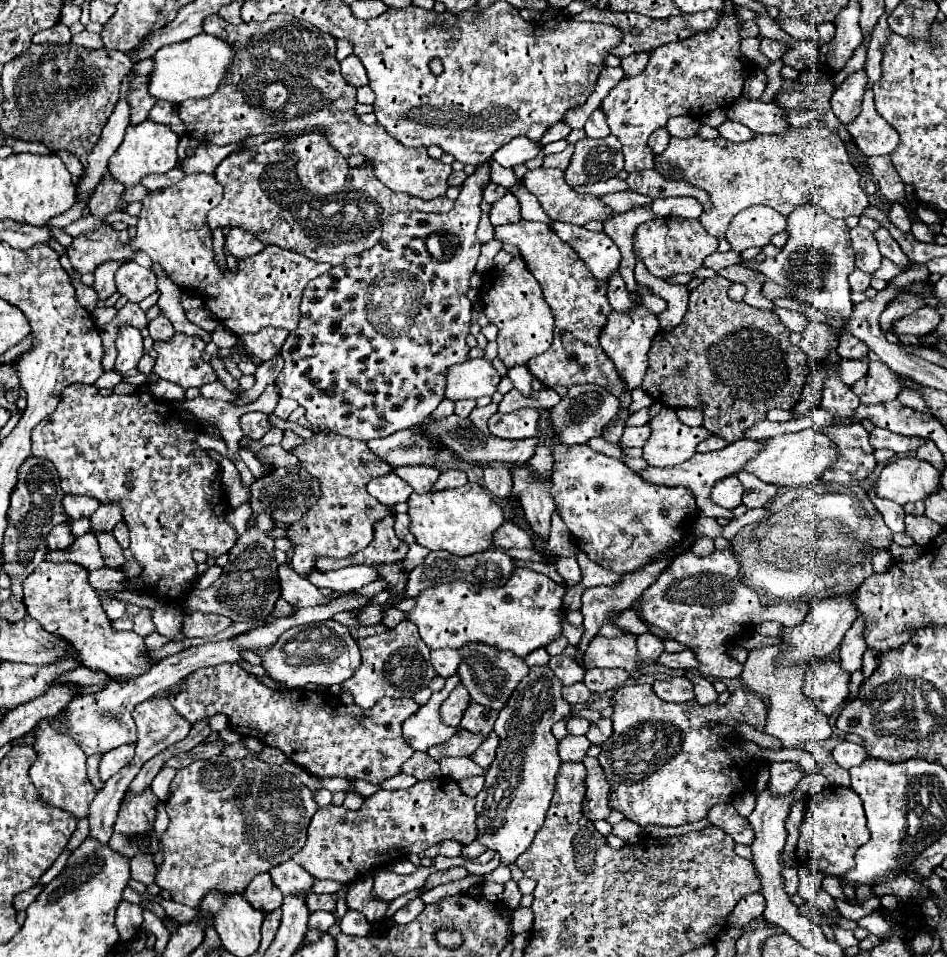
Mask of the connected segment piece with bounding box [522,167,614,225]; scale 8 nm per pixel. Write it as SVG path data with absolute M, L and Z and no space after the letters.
M538 167L526 173L524 177L524 187L534 193L540 205L544 207L544 211L550 215L550 219L554 221L566 221L572 225L586 225L588 221L608 221L614 217L614 211L610 207L606 207L600 197L590 195L590 193L576 193L574 189L570 189L564 181L564 171L560 169L546 169L546 167Z

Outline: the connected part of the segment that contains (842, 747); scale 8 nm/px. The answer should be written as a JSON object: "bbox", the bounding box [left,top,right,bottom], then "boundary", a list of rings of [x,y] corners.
{"bbox":[832,741,868,769],"boundary":[[[840,741],[834,751],[832,751],[836,763],[844,769],[852,769],[854,765],[860,765],[862,761],[868,759],[866,755],[866,749],[862,745],[856,745],[856,743],[848,743],[848,741]]]}

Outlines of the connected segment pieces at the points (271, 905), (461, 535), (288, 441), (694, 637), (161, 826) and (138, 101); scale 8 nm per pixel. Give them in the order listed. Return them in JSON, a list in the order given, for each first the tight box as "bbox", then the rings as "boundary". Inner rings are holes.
[{"bbox":[244,873,284,913],"boundary":[[[262,873],[262,875],[256,875],[250,881],[250,885],[244,891],[244,899],[254,909],[264,911],[264,913],[270,913],[270,911],[274,911],[274,909],[278,909],[282,905],[284,895],[276,889],[276,885],[272,883],[270,875],[268,873]]]},{"bbox":[408,483,506,557],"boundary":[[[478,483],[426,495],[412,493],[408,505],[412,519],[410,531],[416,535],[416,543],[430,551],[448,551],[458,557],[490,549],[494,545],[494,531],[506,521],[502,507]]]},{"bbox":[282,431,304,453],"boundary":[[[284,431],[284,439],[282,439],[284,451],[290,453],[290,451],[294,451],[294,447],[298,447],[298,445],[304,445],[304,439],[292,431]]]},{"bbox":[640,545,810,679],"boundary":[[[732,545],[716,549],[712,555],[698,557],[692,551],[676,555],[658,579],[640,597],[642,617],[666,631],[674,641],[692,649],[700,661],[700,675],[716,679],[734,679],[742,673],[742,663],[728,657],[726,645],[734,643],[764,621],[778,621],[784,627],[796,627],[806,621],[810,603],[774,603],[762,605],[758,593],[740,581],[740,561]]]},{"bbox":[154,802,169,839],"boundary":[[[160,802],[157,806],[157,815],[154,823],[154,831],[158,839],[162,836],[162,833],[167,829],[169,824],[169,817],[165,810],[165,803]]]},{"bbox":[130,77,156,125],"boundary":[[[134,77],[130,85],[130,125],[138,125],[148,117],[148,111],[154,107],[156,99],[148,95],[148,77]]]}]

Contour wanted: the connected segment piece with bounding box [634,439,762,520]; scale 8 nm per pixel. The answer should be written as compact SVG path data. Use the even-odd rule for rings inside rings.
M742 439L742 441L730 443L728 447L724 447L720 451L714 451L714 453L706 453L706 455L696 453L690 461L684 461L682 465L676 465L676 467L664 467L664 469L660 469L660 467L646 467L646 469L634 471L634 473L640 475L644 481L654 483L654 485L666 485L666 487L678 487L678 485L682 485L682 487L688 487L694 493L694 497L698 499L698 509L700 509L700 515L702 517L714 517L714 519L724 517L731 520L734 518L731 510L718 507L714 501L710 501L710 489L722 477L728 477L728 475L738 473L742 469L742 465L760 451L758 445L762 445L762 441Z

